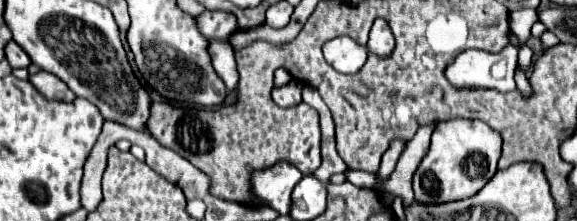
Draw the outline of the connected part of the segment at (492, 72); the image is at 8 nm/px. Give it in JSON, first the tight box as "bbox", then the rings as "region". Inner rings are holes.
{"bbox":[446,45,518,93],"region":[[[514,45],[504,47],[500,53],[488,53],[488,51],[462,51],[462,53],[454,59],[454,63],[448,65],[448,69],[446,69],[446,77],[450,83],[458,88],[474,88],[474,81],[491,81],[491,85],[488,86],[493,86],[492,81],[494,81],[494,87],[502,89],[504,93],[508,93],[508,91],[516,91],[516,81],[514,81],[516,55],[518,55],[518,49],[516,49]]]}

